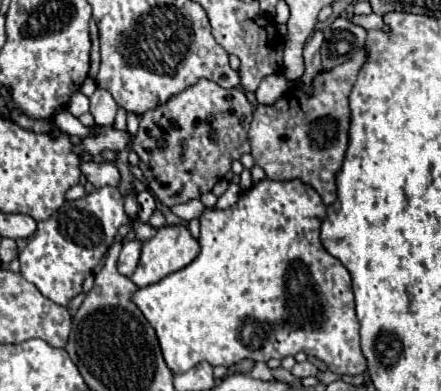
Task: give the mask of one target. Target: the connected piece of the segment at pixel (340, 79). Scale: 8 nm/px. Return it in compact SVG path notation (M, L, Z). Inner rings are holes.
M360 47L346 63L336 65L330 71L320 71L312 81L310 95L306 95L298 85L292 85L276 103L256 107L248 139L256 165L260 165L270 179L286 181L298 177L320 193L324 205L336 201L336 173L342 167L350 141L350 107L346 99L366 61L368 51L366 47Z

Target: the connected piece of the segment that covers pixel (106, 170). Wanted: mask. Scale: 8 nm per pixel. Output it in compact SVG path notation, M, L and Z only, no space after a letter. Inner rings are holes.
M80 161L80 171L94 187L118 187L120 173L112 163L94 163L94 161Z

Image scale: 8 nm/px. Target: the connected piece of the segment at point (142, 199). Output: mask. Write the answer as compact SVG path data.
M143 190L137 194L139 206L139 219L142 223L149 222L153 212L156 210L156 199L150 191Z

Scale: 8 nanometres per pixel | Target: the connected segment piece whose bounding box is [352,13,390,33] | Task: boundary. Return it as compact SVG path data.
M374 13L352 17L352 21L358 23L358 25L362 25L364 29L380 29L380 31L386 31L386 33L390 31L390 27L384 23L384 19L380 15L374 15Z

